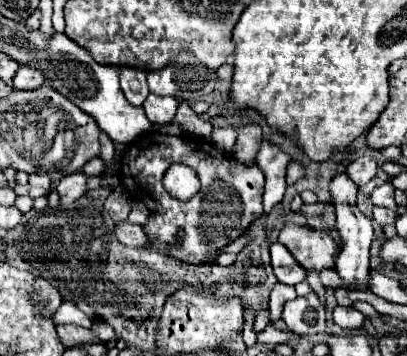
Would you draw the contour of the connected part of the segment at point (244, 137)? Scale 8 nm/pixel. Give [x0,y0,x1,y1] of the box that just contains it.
[232,124,262,166]

